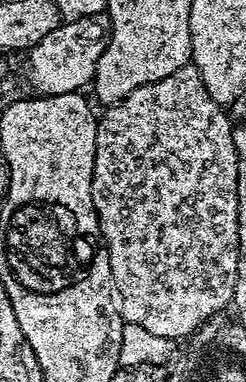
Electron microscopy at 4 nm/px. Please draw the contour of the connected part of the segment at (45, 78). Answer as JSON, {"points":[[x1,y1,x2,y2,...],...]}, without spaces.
{"points":[[103,16,61,23,54,32,46,35,46,39,42,39,42,43,27,50,28,85,32,88,29,90,42,97,53,97,78,93,91,86,100,56,108,46,109,36,110,29]]}

